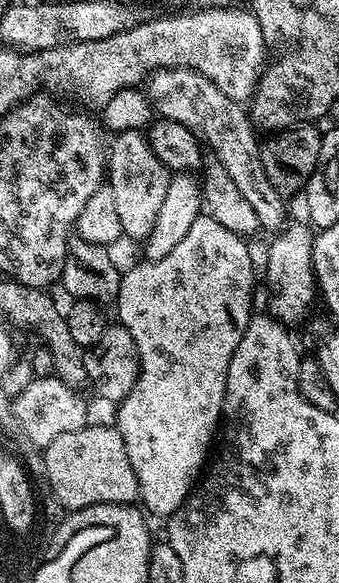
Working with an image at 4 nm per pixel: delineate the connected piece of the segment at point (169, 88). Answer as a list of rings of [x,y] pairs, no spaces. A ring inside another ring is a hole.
[[[184,67],[153,72],[146,83],[146,96],[157,116],[178,121],[201,137],[207,148],[224,165],[238,191],[246,197],[265,232],[275,233],[283,229],[289,218],[288,207],[284,204],[287,202],[285,196],[274,189],[267,178],[266,169],[262,167],[260,141],[256,139],[258,133],[243,104],[227,97],[209,78]]]

